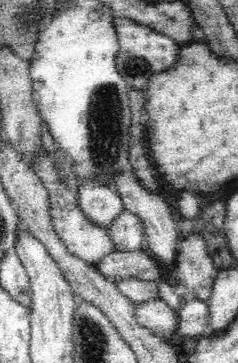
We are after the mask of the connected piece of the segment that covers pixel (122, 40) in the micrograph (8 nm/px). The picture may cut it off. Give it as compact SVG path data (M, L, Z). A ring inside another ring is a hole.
M117 18L113 21L119 38L119 51L117 53L117 69L129 87L145 89L152 75L173 69L181 59L181 45L161 32L141 25L127 18Z

